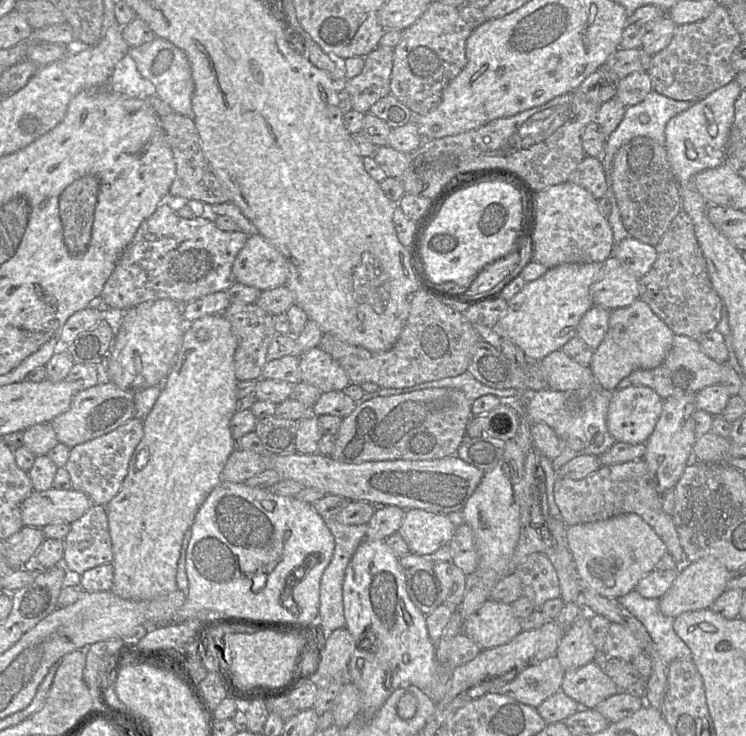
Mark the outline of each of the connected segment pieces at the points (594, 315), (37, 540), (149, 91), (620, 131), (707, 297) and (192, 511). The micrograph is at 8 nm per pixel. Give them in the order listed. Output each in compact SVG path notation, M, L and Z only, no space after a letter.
M592 306L581 318L576 335L592 350L597 349L607 333L609 318L610 310Z
M23 526L18 532L4 540L5 556L12 569L22 568L34 556L44 541L42 528Z
M129 53L115 65L108 86L112 91L130 98L148 101L149 98L157 96L154 85L139 73Z
M652 90L640 103L626 107L626 111L621 122L617 128L606 138L604 153L601 157L602 165L604 165L604 169L606 171L607 185L612 185L611 170L614 155L624 144L635 137L644 136L664 146L665 126L667 122L675 115L690 108L693 103L694 102L690 101L674 100Z
M681 209L676 214L655 248L657 258L654 264L646 274L638 278L638 299L645 302L675 334L699 339L715 330L721 319L723 303L709 279L706 262L695 236L692 220L685 211Z
M223 313L206 315L187 324L177 360L166 377L164 387L154 406L143 419L144 434L131 456L127 475L123 480L119 492L106 504L108 527L113 550L111 564L114 568L114 578L111 591L121 598L133 601L151 601L158 597L166 596L178 589L176 573L184 534L191 528L195 516L205 499L221 483L221 474L225 464L229 456L236 449L237 441L233 439L230 428L230 422L236 413L236 403L238 401L236 396L238 380L234 370L234 354L236 348L236 337L232 332L230 322L224 317Z

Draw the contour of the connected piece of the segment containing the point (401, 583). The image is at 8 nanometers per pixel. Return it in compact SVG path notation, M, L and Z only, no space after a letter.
M364 539L348 564L342 587L345 627L354 640L354 651L348 662L348 676L361 696L361 712L358 719L370 720L389 696L399 688L416 686L437 704L445 696L448 685L439 681L434 644L426 627L426 616L413 604L407 588L399 557L384 540Z

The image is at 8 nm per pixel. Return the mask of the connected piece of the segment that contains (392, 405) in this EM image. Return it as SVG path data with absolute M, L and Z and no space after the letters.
M431 388L374 397L343 418L330 457L348 464L387 460L434 460L455 455L466 438L472 402L454 388Z

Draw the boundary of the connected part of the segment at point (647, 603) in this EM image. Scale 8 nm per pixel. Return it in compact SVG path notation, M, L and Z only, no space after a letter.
M634 589L616 600L643 624L667 667L675 659L692 660L690 648L674 631L674 618L661 613L660 599L644 598Z

